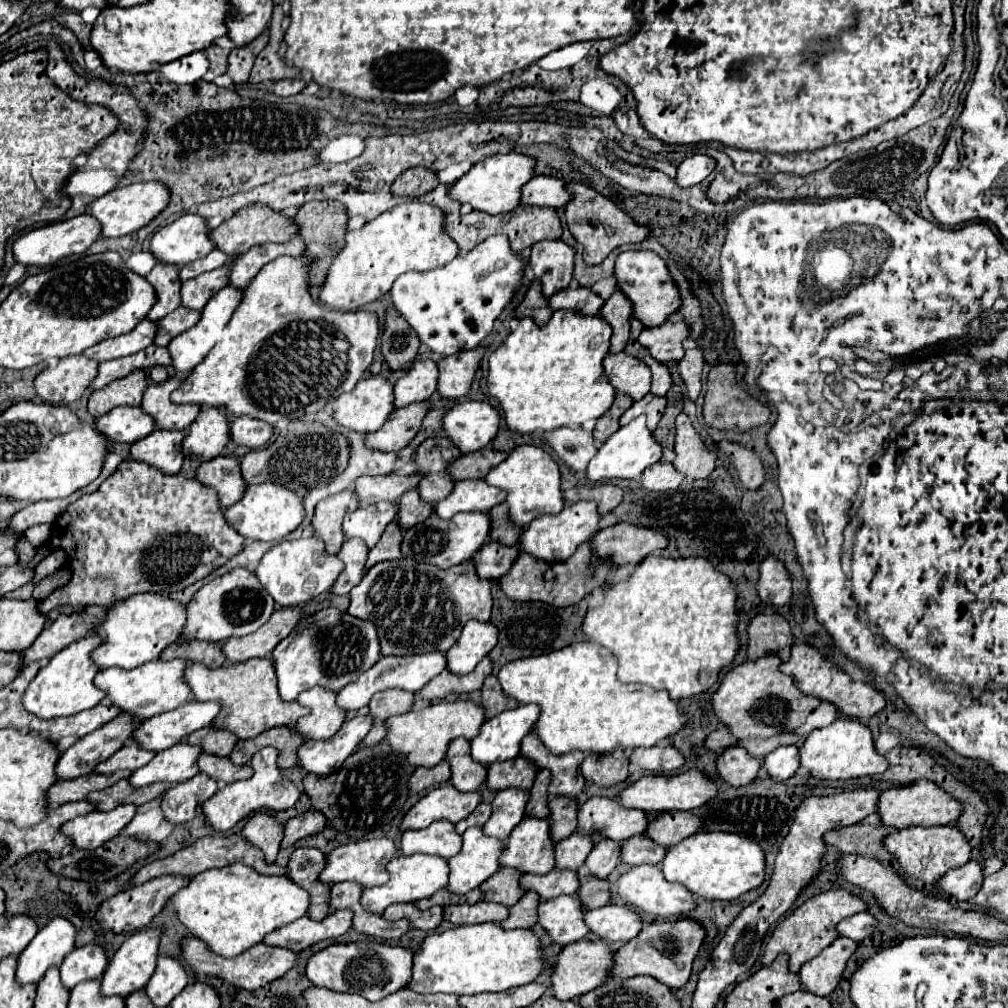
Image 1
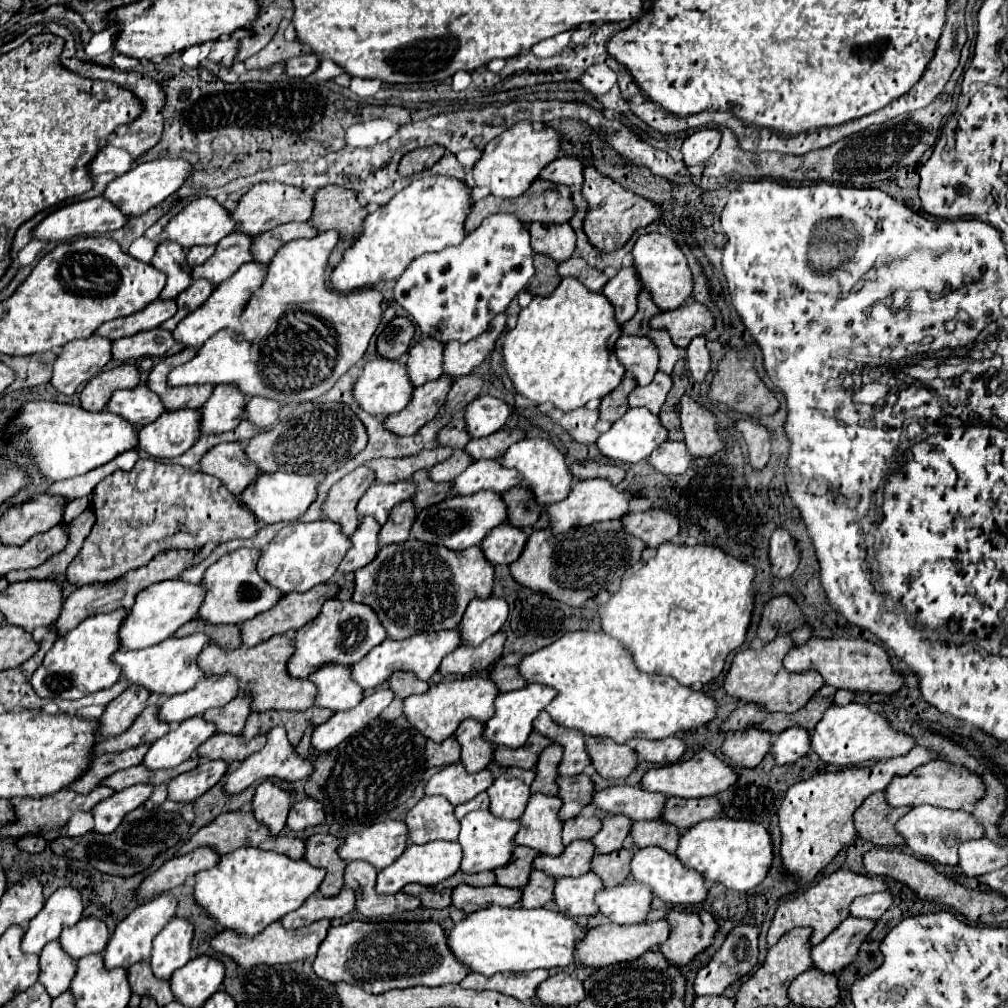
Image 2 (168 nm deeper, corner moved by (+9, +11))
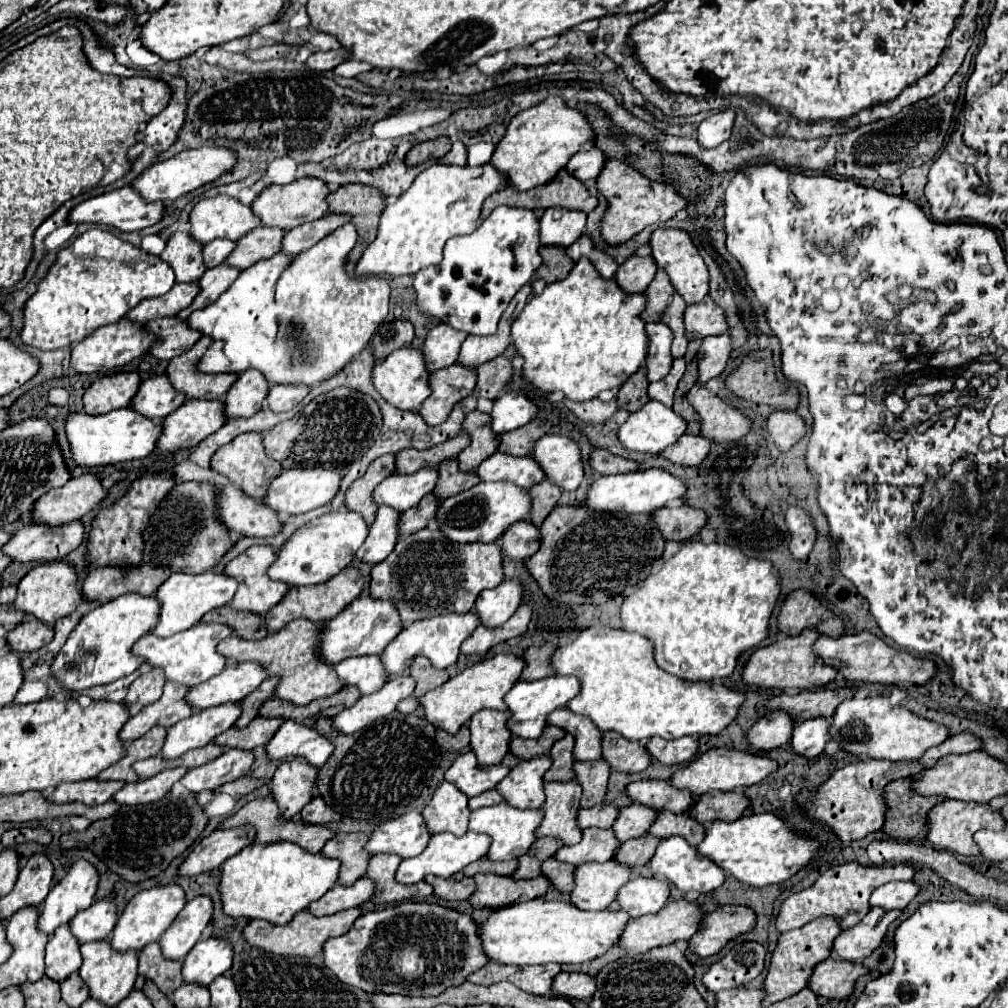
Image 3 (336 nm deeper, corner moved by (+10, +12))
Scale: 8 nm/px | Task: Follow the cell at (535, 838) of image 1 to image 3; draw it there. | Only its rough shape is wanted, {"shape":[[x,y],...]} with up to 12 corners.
{"shape":[[546,782],[538,836],[582,840],[576,822],[582,788]]}

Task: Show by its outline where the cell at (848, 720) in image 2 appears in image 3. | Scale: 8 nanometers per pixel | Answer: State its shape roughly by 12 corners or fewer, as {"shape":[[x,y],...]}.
{"shape":[[886,696],[844,700],[832,740],[876,760],[918,760],[950,732]]}

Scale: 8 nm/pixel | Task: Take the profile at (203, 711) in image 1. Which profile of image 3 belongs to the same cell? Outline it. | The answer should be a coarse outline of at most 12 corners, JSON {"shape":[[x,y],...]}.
{"shape":[[258,662],[228,664],[194,686],[198,710],[240,702],[266,678]]}

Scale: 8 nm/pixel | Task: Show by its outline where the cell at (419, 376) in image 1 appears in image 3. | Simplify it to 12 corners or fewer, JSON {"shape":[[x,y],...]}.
{"shape":[[432,328],[424,342],[430,372],[458,362],[466,332]]}

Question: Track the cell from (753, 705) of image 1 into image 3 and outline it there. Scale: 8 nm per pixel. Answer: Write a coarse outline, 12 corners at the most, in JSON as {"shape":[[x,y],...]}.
{"shape":[[806,628],[758,648],[744,682],[782,690],[824,688],[836,670]]}

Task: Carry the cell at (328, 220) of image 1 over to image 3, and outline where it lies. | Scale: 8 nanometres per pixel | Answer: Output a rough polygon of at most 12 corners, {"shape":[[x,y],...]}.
{"shape":[[346,184],[328,196],[330,212],[350,214],[358,244],[350,274],[378,234],[386,196],[366,184]]}

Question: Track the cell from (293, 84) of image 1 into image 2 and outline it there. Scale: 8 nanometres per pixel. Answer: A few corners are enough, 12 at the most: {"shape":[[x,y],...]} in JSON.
{"shape":[[309,53],[289,59],[289,77],[307,77],[317,69],[319,57]]}

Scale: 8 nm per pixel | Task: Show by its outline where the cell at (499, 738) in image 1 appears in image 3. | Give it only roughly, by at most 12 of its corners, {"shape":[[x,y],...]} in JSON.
{"shape":[[576,676],[518,682],[504,698],[512,734],[538,738],[578,692]]}

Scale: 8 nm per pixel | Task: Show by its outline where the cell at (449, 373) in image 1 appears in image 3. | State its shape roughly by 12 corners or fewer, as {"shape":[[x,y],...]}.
{"shape":[[532,282],[522,286],[502,314],[496,334],[468,336],[462,366],[478,368],[510,344],[510,326],[520,316]]}

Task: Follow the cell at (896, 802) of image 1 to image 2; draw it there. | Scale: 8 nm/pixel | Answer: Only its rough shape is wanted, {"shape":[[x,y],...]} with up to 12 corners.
{"shape":[[939,759],[893,777],[891,807],[961,809],[983,781]]}

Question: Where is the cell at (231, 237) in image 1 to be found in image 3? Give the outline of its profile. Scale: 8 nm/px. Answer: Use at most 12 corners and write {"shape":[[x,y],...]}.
{"shape":[[320,178],[270,186],[252,204],[264,226],[292,230],[328,212]]}

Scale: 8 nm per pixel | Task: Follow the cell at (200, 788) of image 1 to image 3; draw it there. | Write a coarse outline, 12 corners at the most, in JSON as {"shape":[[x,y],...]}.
{"shape":[[230,748],[180,782],[192,794],[248,774],[250,750]]}

